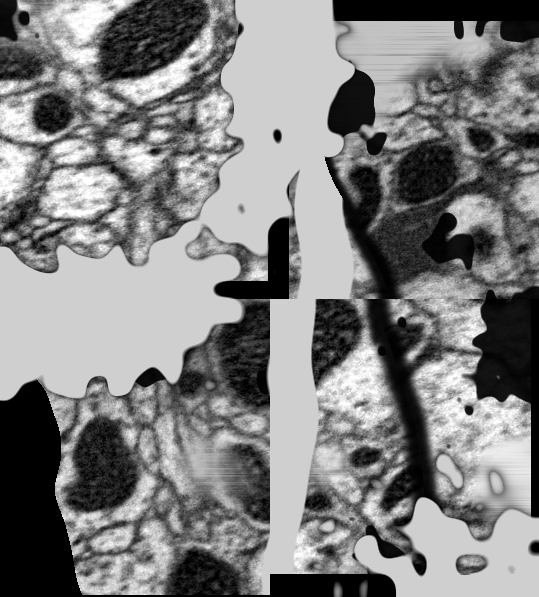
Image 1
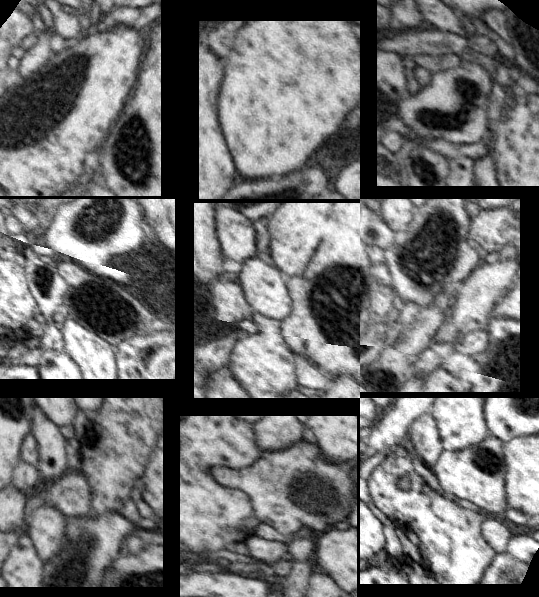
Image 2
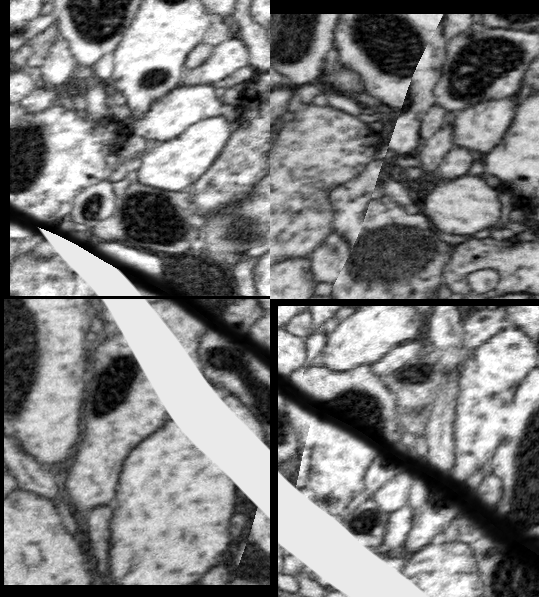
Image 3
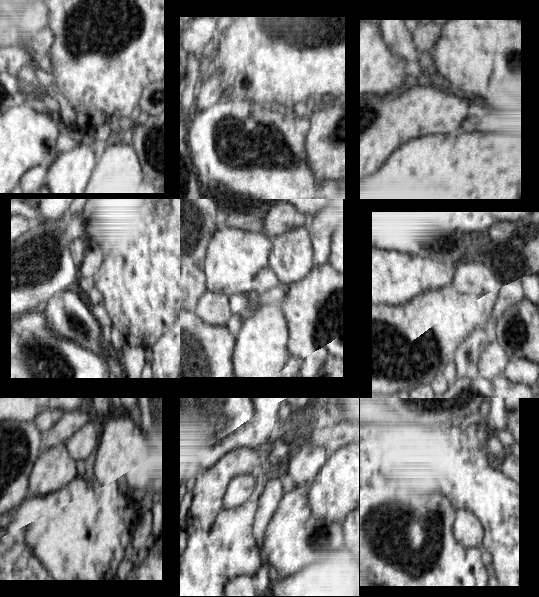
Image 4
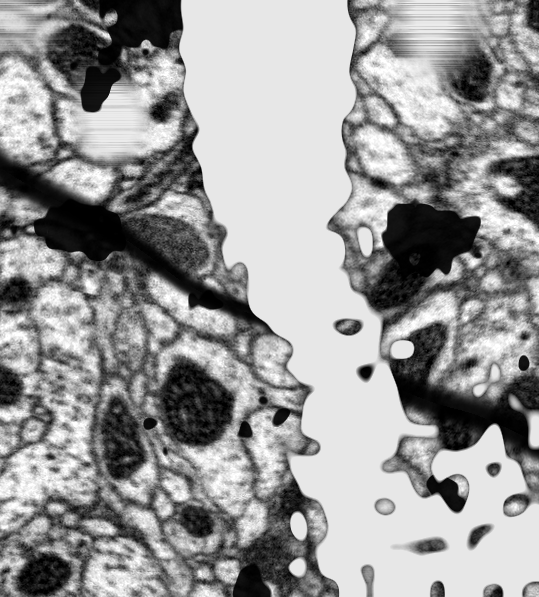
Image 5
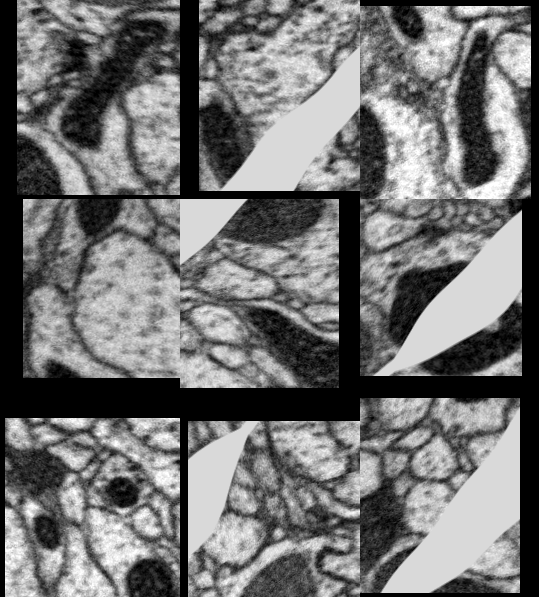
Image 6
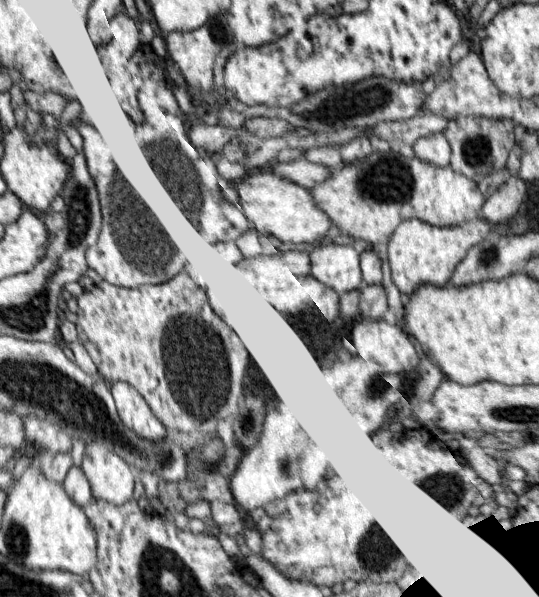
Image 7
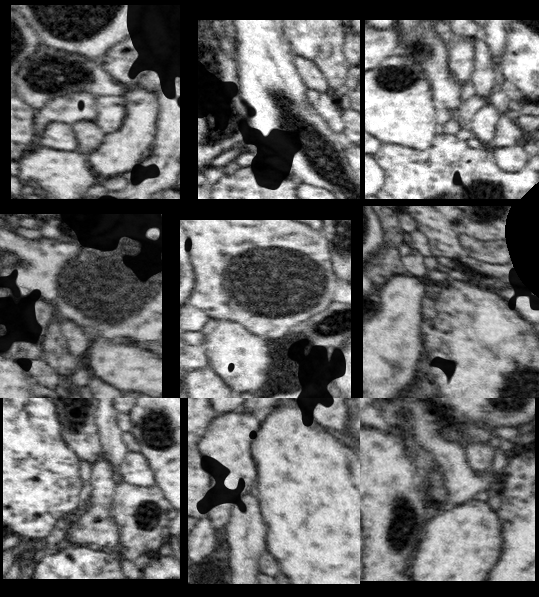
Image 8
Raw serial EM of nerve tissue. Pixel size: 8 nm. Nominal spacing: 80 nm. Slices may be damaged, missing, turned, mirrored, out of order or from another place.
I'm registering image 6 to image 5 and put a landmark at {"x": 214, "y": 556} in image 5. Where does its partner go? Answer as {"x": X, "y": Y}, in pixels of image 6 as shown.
{"x": 91, "y": 464}

